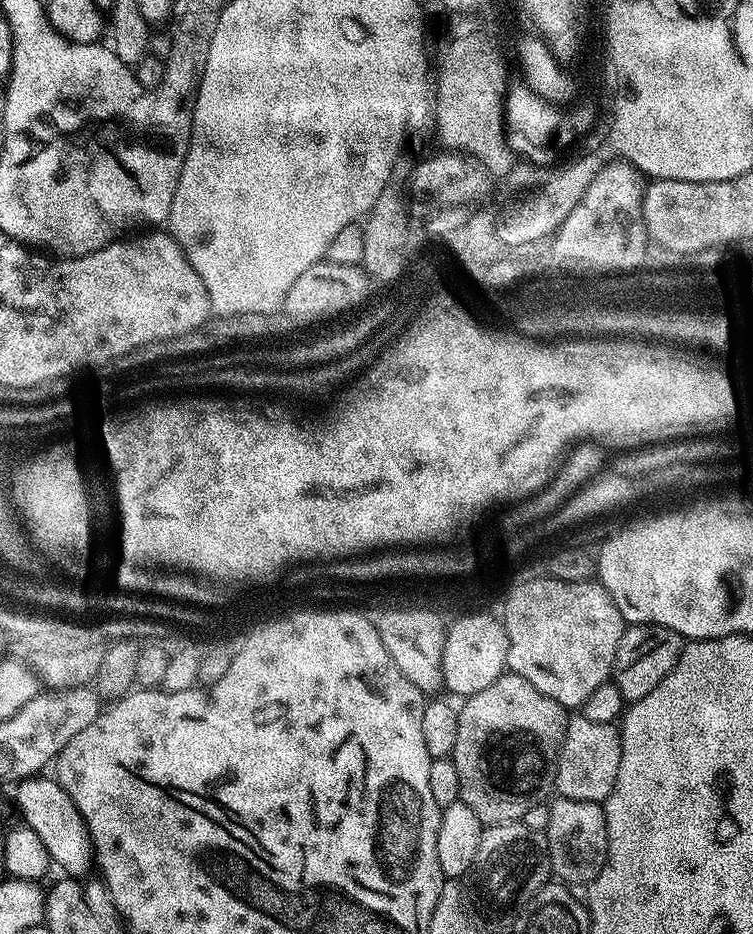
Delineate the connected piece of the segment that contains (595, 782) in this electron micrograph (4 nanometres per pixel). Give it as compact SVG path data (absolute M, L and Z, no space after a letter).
M582 714L573 715L566 726L560 757L556 763L555 791L566 798L599 804L607 800L614 790L621 762L622 742L616 724L590 722L590 718Z

